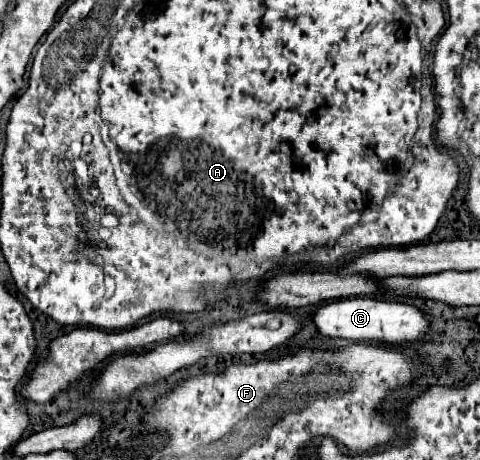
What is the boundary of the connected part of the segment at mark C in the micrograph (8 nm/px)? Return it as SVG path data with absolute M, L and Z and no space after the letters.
M348 297L320 305L314 311L312 321L322 335L344 337L352 341L380 339L390 343L402 343L402 341L416 341L428 333L428 319L420 309L416 309L414 305L378 299L378 297Z

